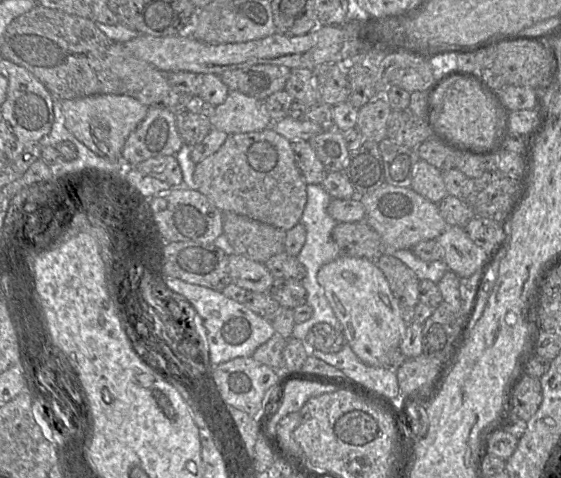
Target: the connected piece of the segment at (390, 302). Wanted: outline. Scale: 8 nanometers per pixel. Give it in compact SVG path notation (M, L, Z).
M338 256L333 261L325 264L321 267L317 274L317 280L320 286L322 287L324 294L336 316L336 318L339 320L339 323L341 325L341 331L345 337L345 343L347 343L353 352L357 355L357 357L366 365L373 366L373 367L381 367L381 368L394 368L396 371L396 368L404 361L404 358L400 352L400 342L403 339L407 323L402 319L400 315L400 304L397 301L397 299L394 297L390 286L388 284L388 281L386 280L384 274L377 266L375 260L369 260L366 258L360 258L360 257L352 257L352 256Z

